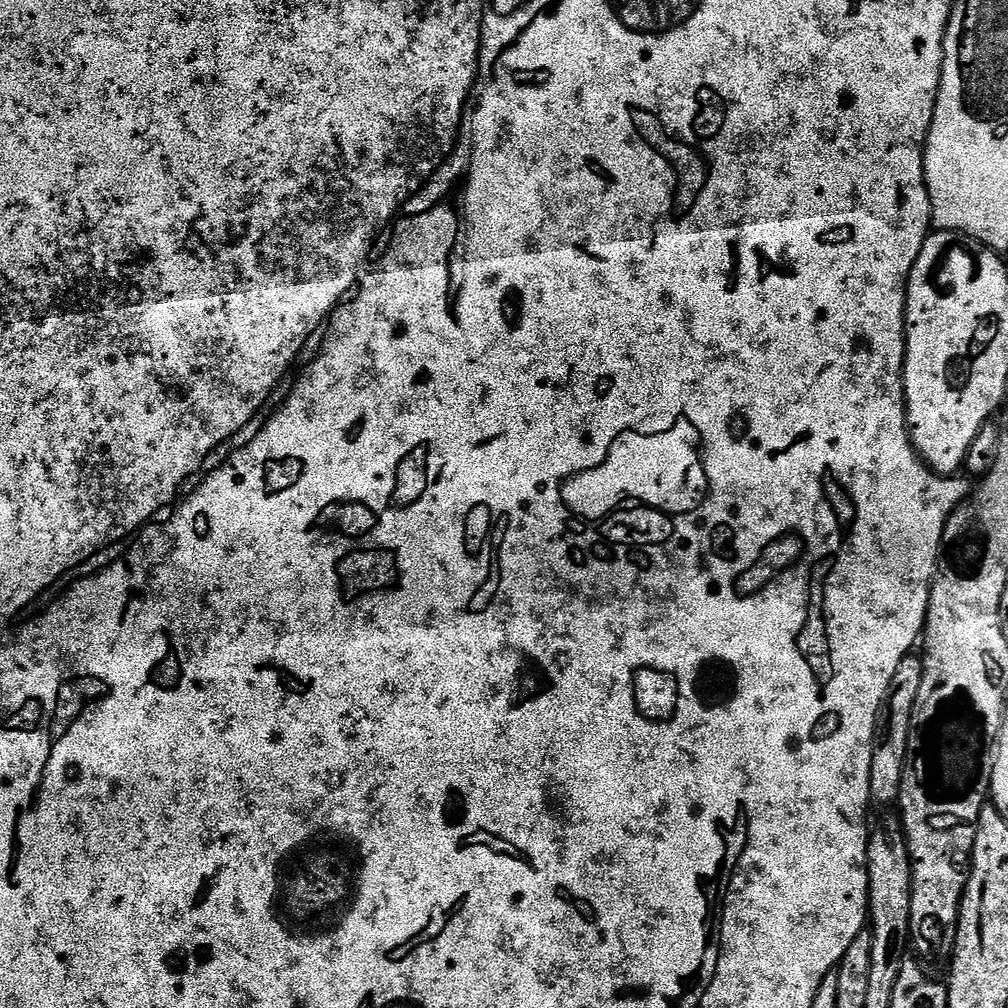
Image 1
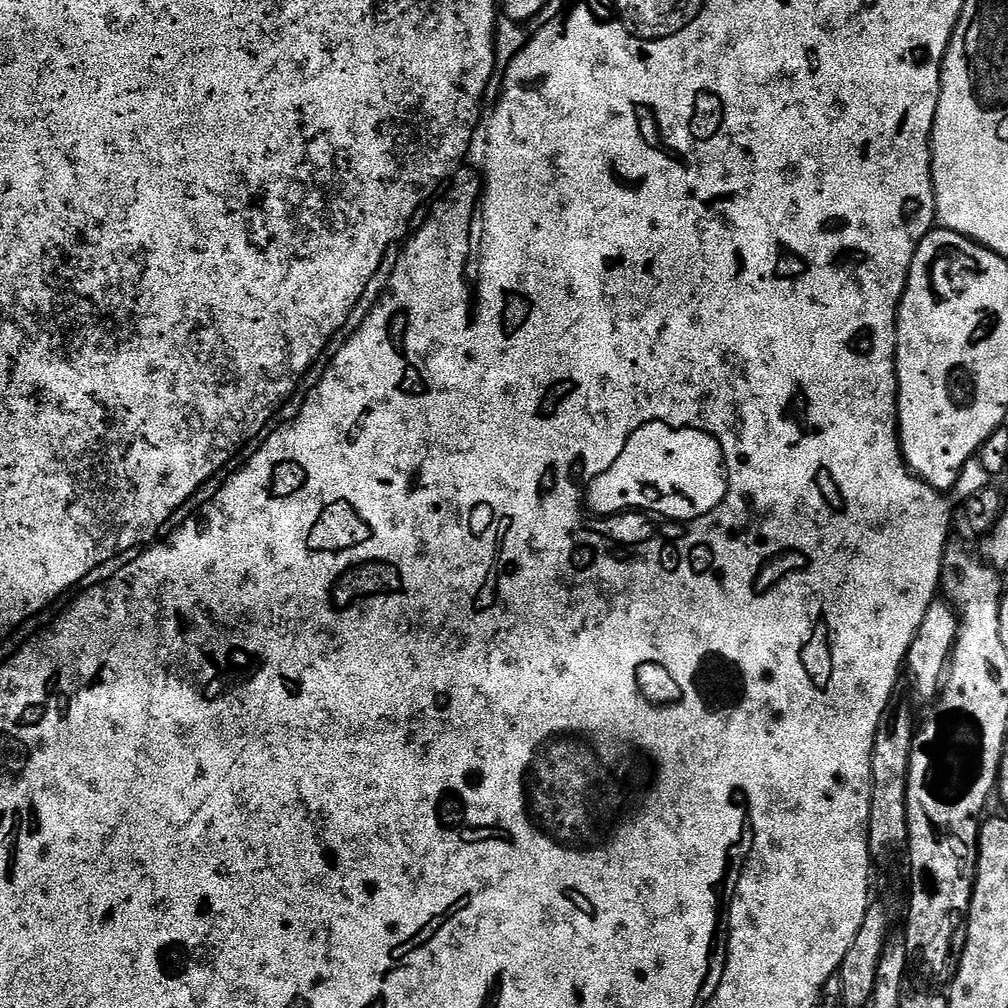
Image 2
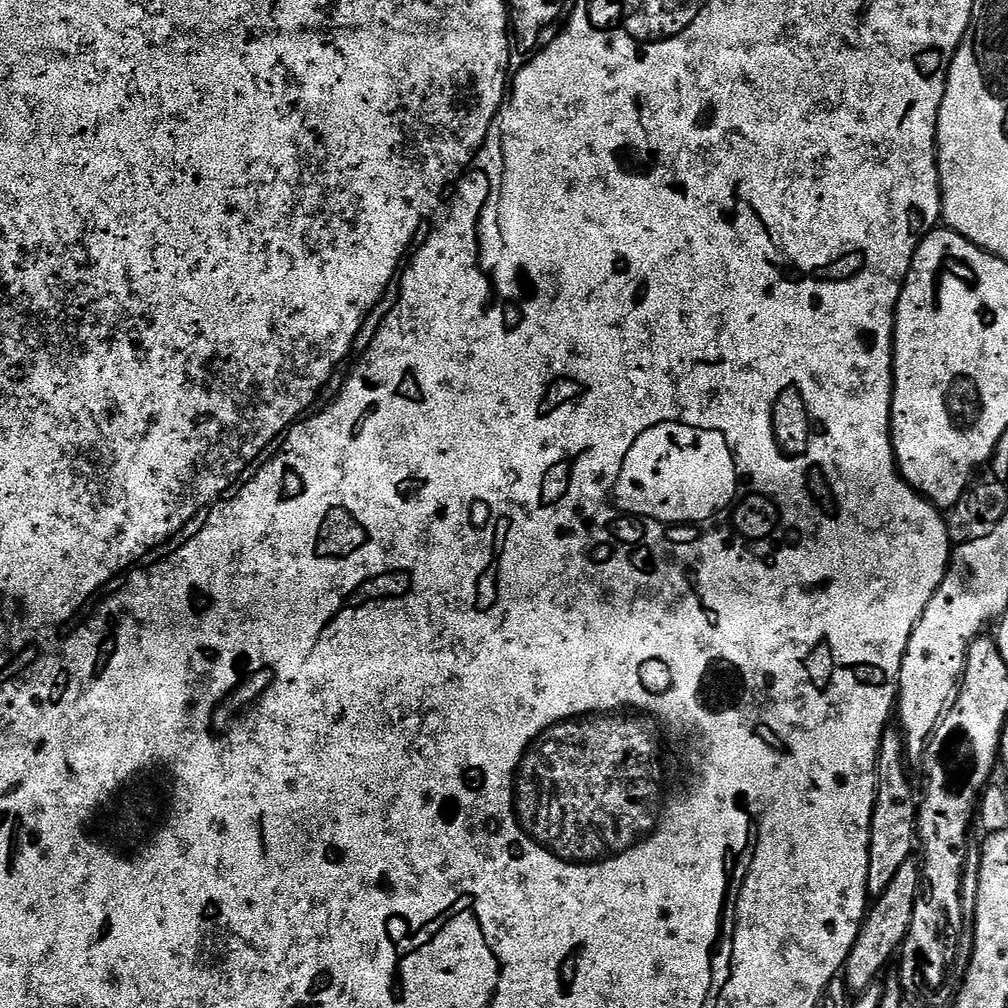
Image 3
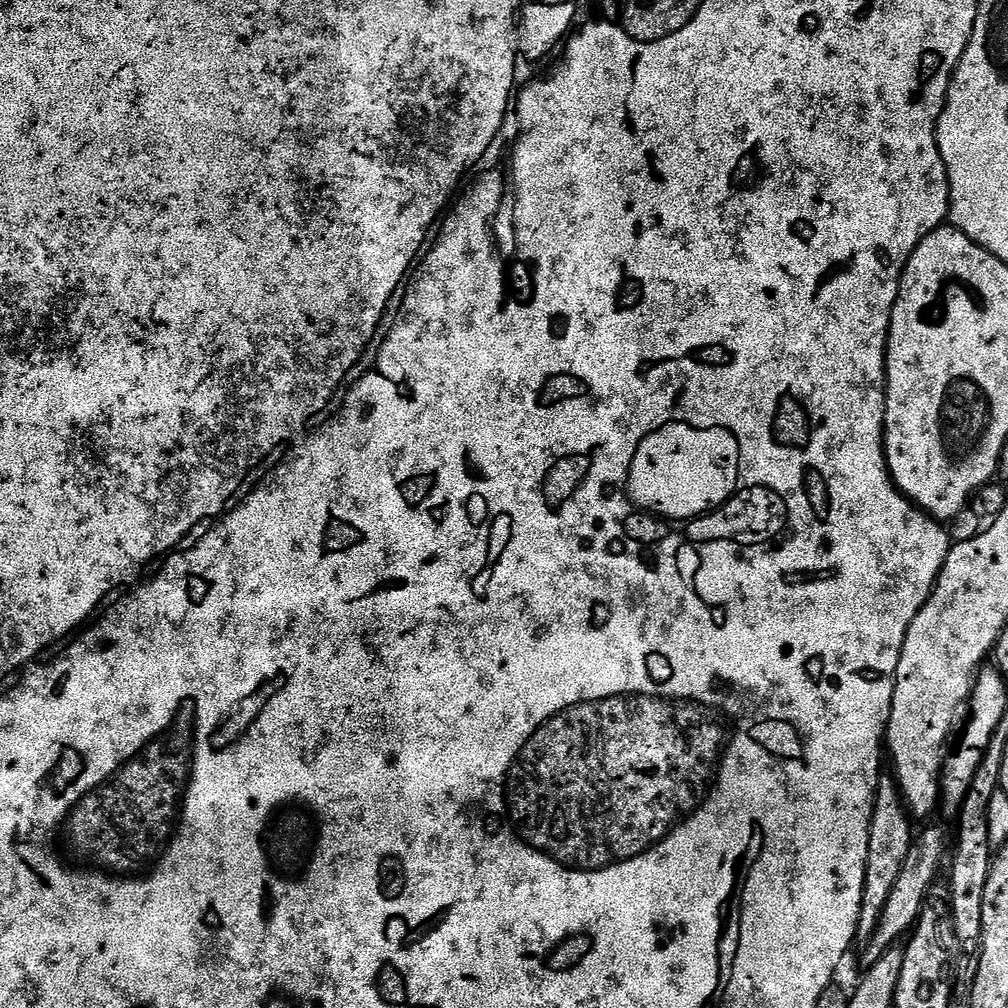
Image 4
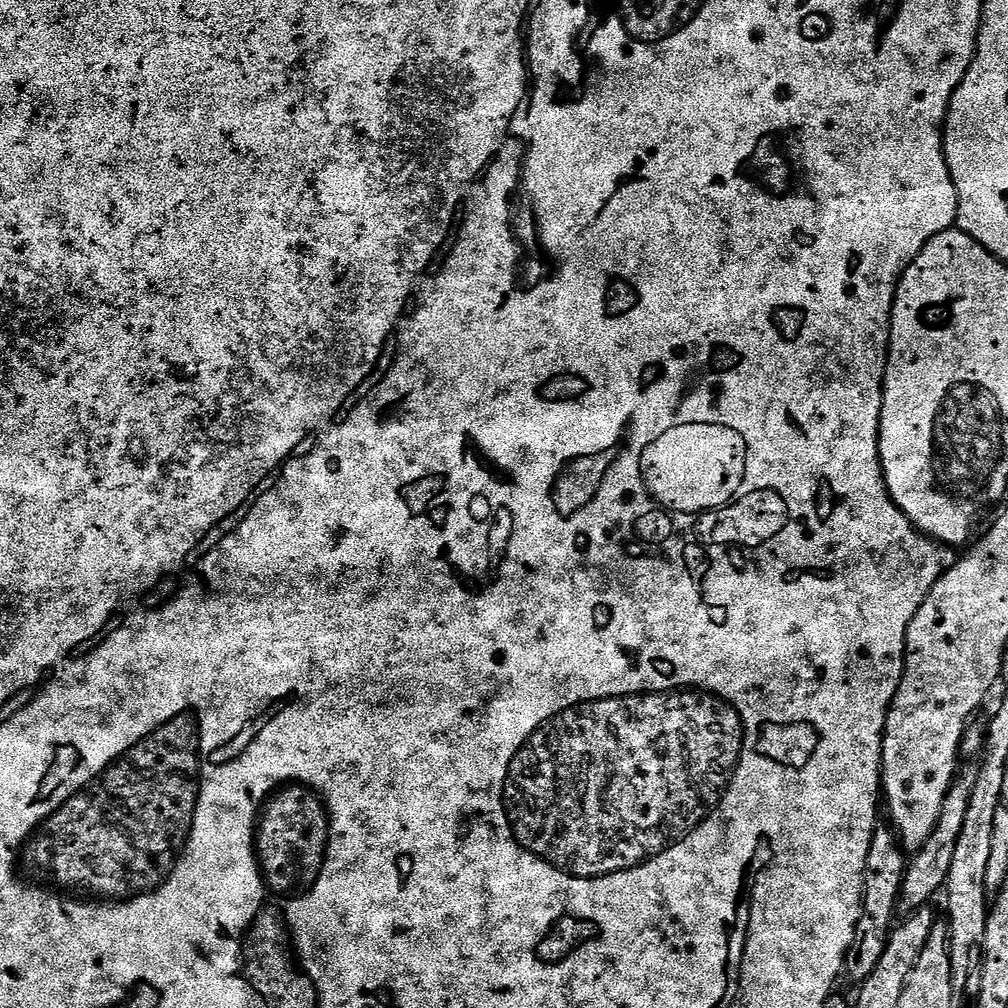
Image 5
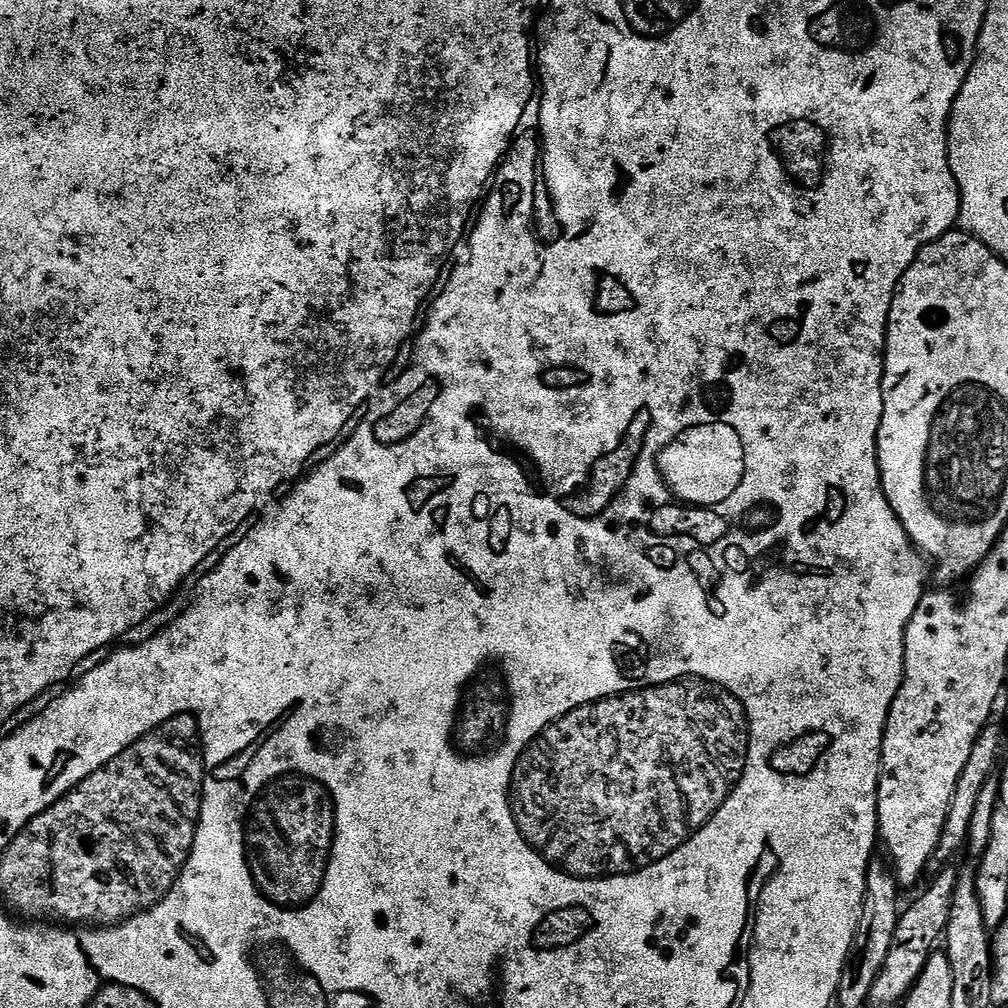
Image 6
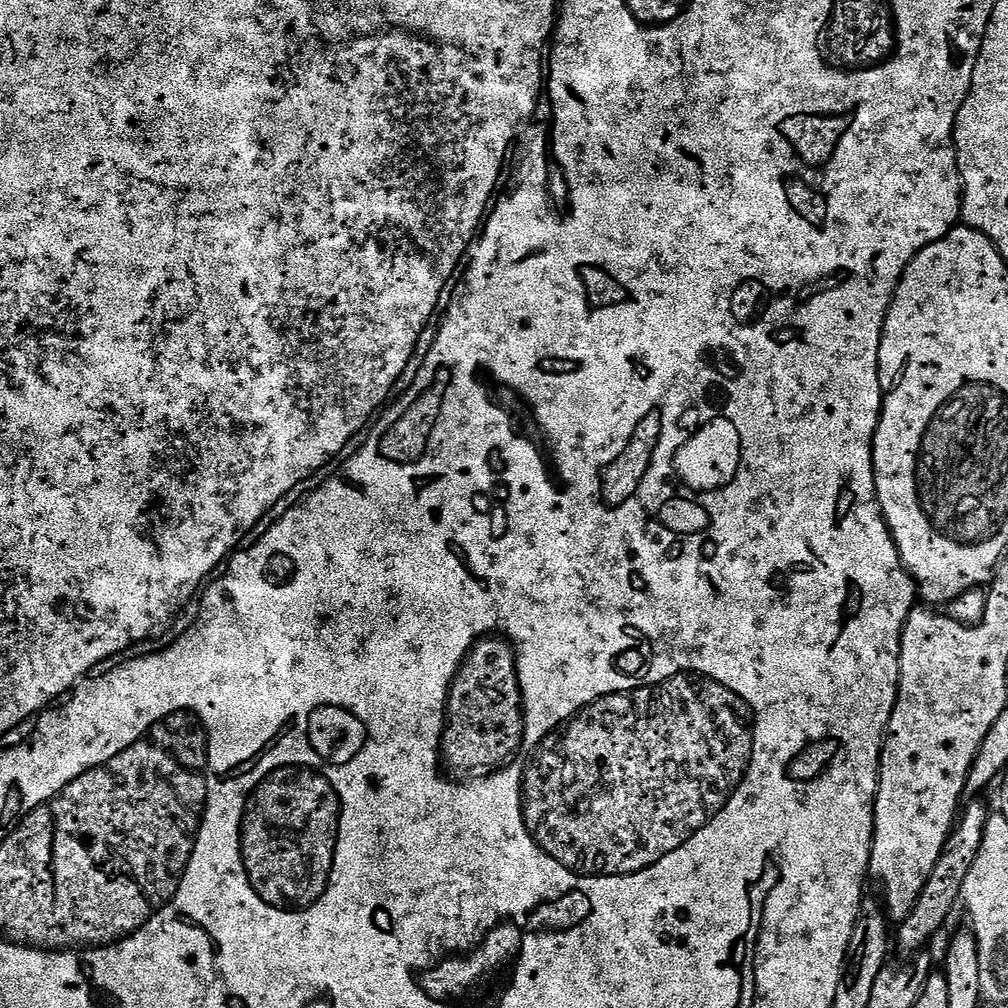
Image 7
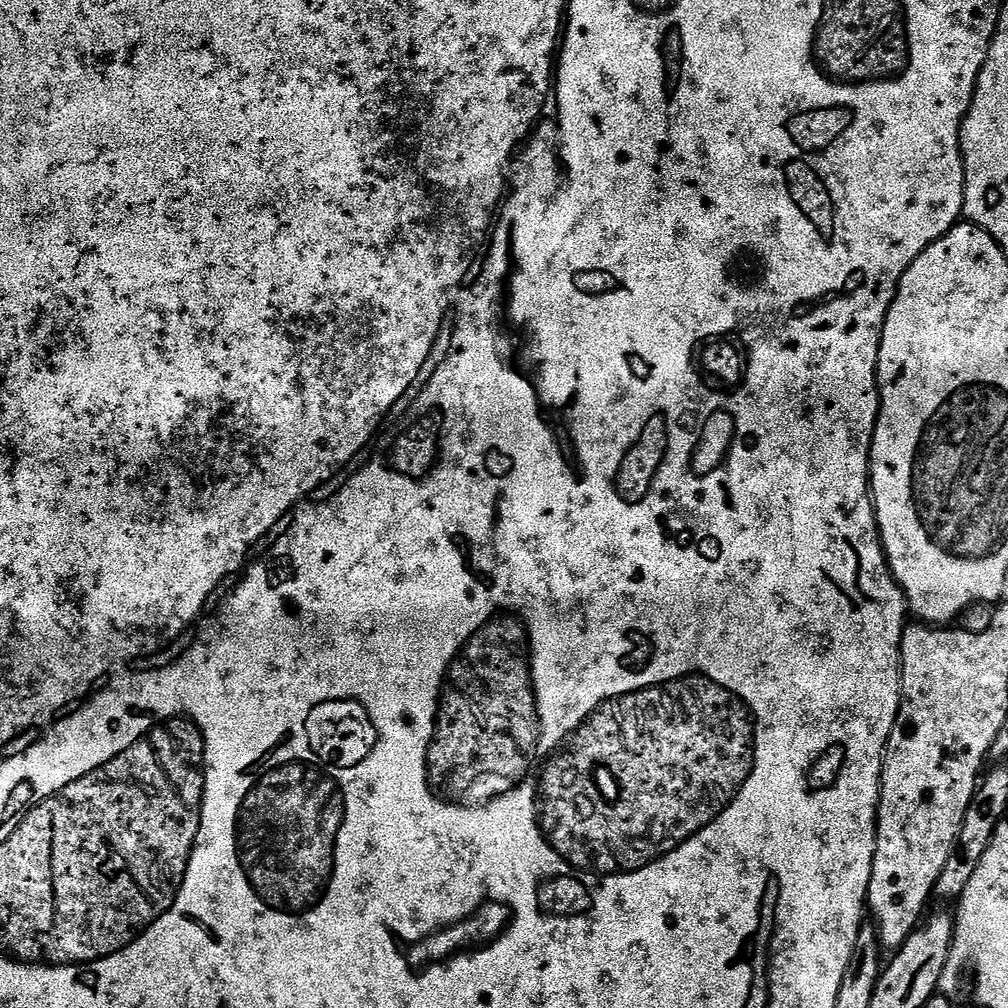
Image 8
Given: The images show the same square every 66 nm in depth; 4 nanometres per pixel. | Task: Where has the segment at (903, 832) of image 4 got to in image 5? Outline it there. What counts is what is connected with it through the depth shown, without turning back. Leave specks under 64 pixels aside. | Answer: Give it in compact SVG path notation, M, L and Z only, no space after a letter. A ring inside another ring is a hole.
M878 826L874 830L874 838L870 838L870 854L866 854L862 910L854 930L854 942L850 942L850 950L844 959L843 975L849 976L856 984L870 978L874 966L878 966L882 958L882 950L886 950L886 942L898 920L896 912L900 908L900 891L907 868L908 860L899 836L891 827Z

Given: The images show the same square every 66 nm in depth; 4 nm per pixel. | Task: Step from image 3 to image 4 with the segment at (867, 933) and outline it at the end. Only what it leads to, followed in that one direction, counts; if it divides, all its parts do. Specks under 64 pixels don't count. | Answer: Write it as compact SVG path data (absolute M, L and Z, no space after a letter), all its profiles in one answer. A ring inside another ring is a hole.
M928 828L921 836L919 833L913 839L910 850L906 854L906 862L902 865L902 874L898 874L898 882L894 882L894 890L890 890L890 899L886 902L885 909L882 910L882 918L878 918L878 926L874 930L870 942L863 945L865 965L869 966L878 962L878 958L882 958L882 954L886 954L886 950L897 947L915 928L922 906L928 901L929 895L933 891L932 883L935 882L940 867L942 867L941 872L945 867L946 849L949 844L949 837L947 840L940 828Z

